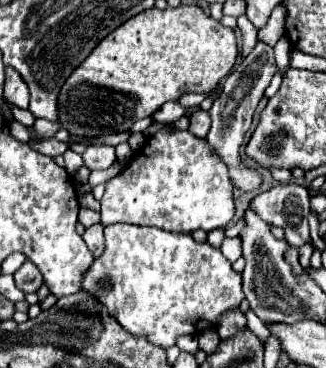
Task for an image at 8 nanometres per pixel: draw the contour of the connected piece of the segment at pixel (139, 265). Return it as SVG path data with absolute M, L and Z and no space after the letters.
M129 223L105 227L105 249L101 257L97 257L83 273L81 289L103 303L117 323L133 337L143 337L163 349L173 347L183 335L199 335L207 329L217 329L219 319L225 313L239 309L241 301L245 299L243 273L231 267L231 261L221 253L221 249L209 245L207 241L197 243L187 233L169 233L163 229Z

